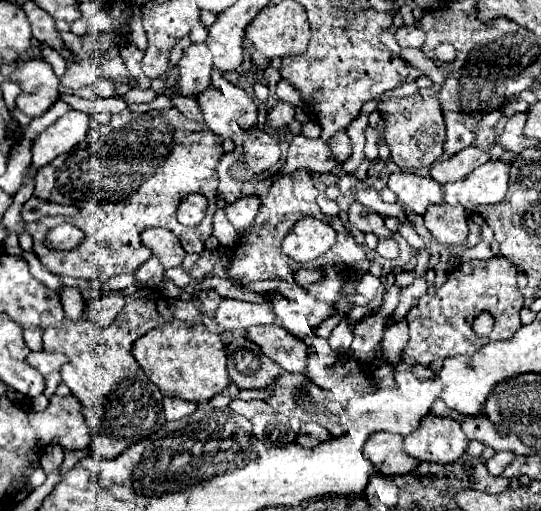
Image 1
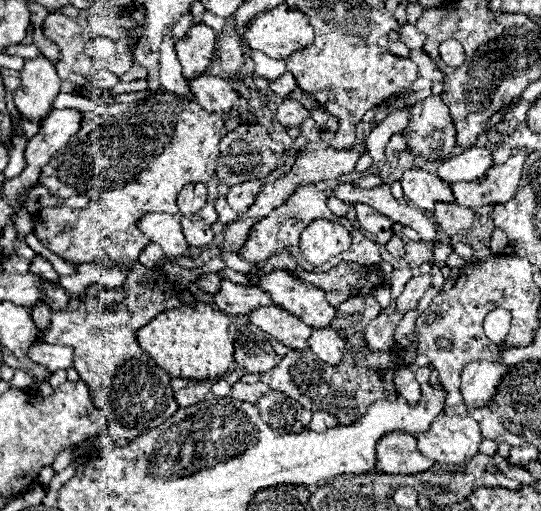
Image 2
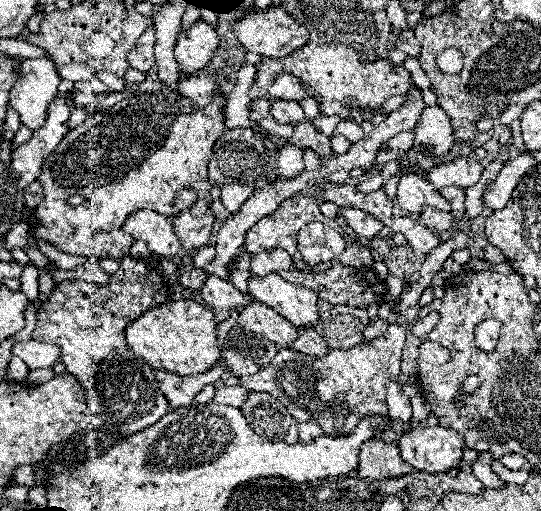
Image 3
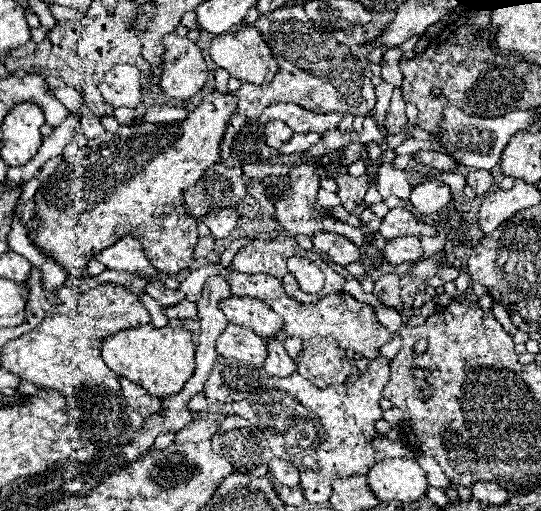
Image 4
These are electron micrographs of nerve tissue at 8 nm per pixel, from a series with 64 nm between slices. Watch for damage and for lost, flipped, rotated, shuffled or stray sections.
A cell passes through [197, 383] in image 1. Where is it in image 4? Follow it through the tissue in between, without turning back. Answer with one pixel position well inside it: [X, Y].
[161, 360]

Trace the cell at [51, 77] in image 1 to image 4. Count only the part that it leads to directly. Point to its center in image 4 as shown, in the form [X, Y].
[22, 130]

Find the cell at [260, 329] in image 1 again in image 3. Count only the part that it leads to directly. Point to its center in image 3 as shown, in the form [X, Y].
[257, 318]

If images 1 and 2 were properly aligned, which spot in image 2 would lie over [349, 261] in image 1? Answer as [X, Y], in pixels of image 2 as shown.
[362, 265]

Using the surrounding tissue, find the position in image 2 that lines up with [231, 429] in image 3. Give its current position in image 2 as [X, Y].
[244, 426]

